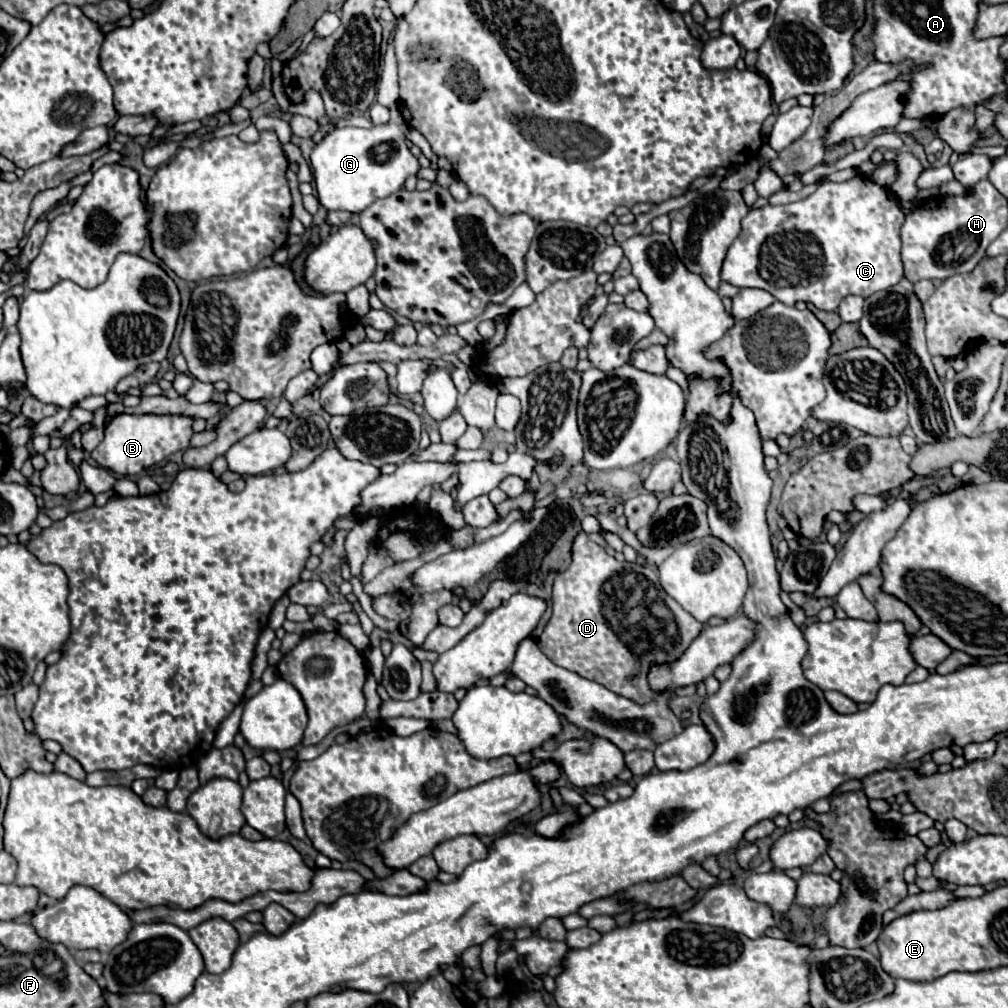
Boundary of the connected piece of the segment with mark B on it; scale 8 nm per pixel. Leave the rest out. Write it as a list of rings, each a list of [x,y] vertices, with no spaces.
[[[118,414],[110,420],[104,432],[104,440],[96,450],[92,450],[92,458],[102,466],[120,476],[136,476],[146,468],[160,464],[164,458],[178,450],[186,450],[190,446],[192,436],[192,418],[190,416],[156,416],[156,414]]]

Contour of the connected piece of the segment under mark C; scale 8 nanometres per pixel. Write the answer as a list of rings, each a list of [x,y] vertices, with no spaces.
[[[854,176],[848,182],[826,182],[814,194],[792,204],[762,208],[750,208],[742,220],[742,232],[728,248],[722,280],[738,288],[762,288],[768,290],[776,300],[786,306],[794,302],[812,302],[820,310],[836,310],[838,304],[850,296],[870,296],[878,290],[886,290],[902,280],[902,258],[900,258],[900,228],[904,214],[894,194],[872,182],[868,176]]]

